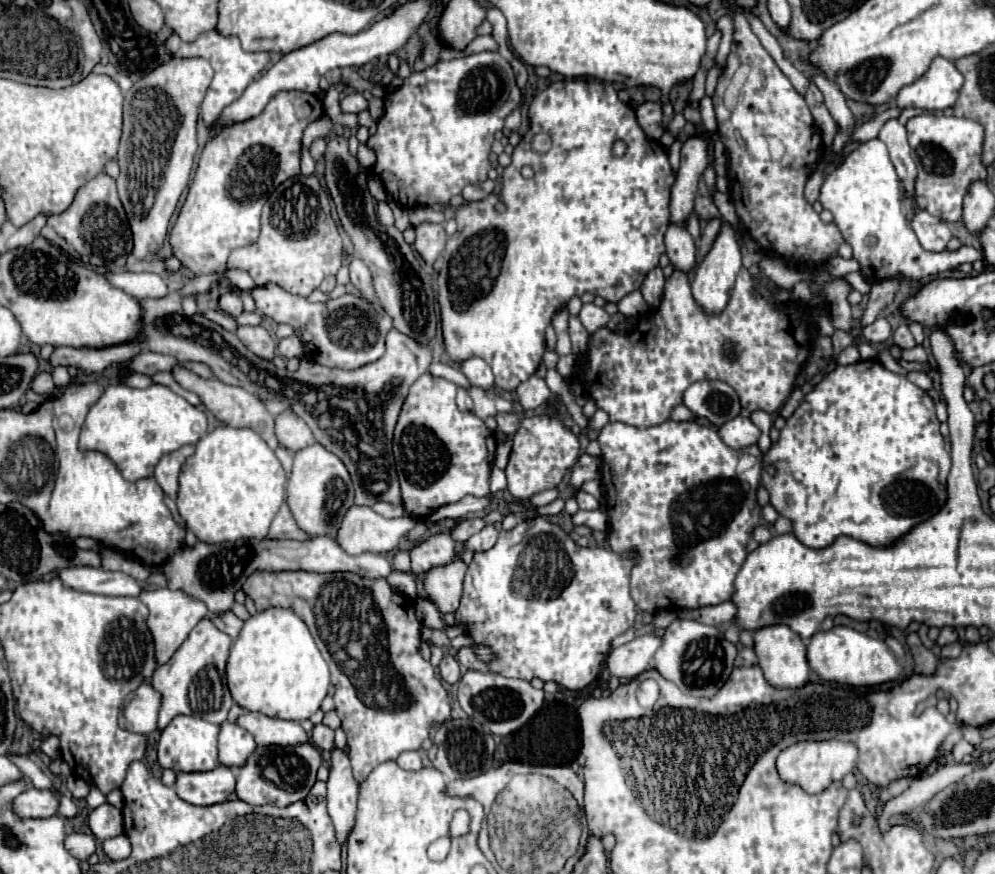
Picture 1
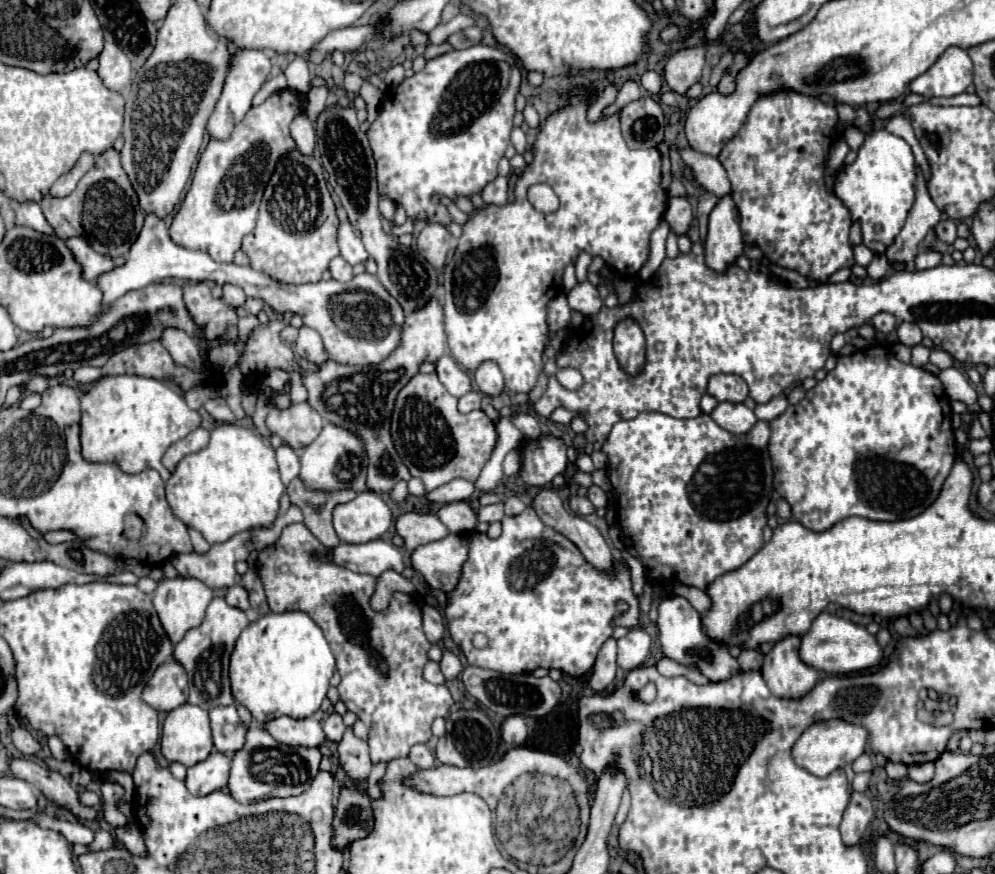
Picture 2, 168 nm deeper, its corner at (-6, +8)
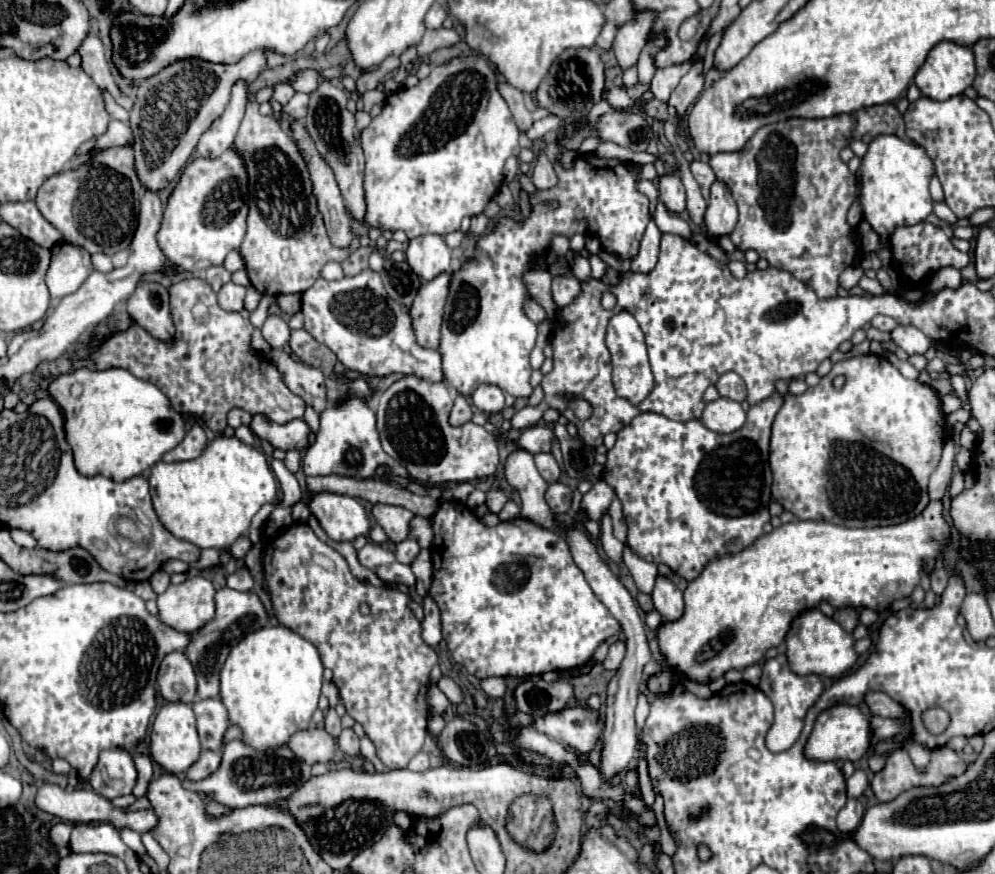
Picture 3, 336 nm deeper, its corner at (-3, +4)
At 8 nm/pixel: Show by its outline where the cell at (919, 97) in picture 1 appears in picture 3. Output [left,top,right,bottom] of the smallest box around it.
[915,40,975,100]

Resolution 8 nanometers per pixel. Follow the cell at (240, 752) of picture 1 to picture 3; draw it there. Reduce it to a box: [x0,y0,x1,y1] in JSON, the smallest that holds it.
[191,698,229,750]

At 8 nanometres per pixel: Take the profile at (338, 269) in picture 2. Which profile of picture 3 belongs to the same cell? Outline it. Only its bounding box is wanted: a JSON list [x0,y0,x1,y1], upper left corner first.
[341,248,371,276]

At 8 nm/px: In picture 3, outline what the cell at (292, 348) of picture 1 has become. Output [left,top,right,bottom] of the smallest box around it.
[261,316,289,348]

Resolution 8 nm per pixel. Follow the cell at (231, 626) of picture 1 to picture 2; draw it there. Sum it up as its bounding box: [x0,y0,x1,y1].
[226,586,250,610]

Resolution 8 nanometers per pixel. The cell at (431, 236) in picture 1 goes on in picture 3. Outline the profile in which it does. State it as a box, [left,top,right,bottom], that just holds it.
[407,234,451,280]

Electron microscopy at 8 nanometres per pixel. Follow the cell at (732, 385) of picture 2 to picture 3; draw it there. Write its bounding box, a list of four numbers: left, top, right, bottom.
[715,372,747,402]

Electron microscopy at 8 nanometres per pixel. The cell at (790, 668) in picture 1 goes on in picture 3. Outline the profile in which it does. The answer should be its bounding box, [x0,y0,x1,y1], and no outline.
[759,654,823,752]

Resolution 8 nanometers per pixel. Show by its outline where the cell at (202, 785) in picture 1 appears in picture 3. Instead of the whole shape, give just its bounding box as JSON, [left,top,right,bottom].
[187,750,221,780]

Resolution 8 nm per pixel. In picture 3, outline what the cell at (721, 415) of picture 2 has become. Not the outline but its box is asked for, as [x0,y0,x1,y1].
[701,398,745,434]

